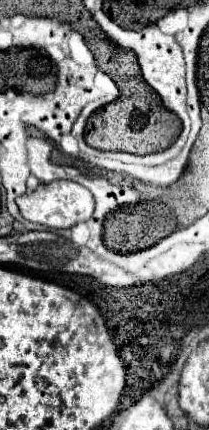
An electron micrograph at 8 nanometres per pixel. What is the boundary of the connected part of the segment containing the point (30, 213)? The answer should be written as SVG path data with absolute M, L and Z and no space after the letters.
M51 181L47 185L39 185L33 193L25 193L17 199L17 207L27 221L45 225L49 229L69 229L81 221L87 221L93 215L95 201L91 191L73 181Z

